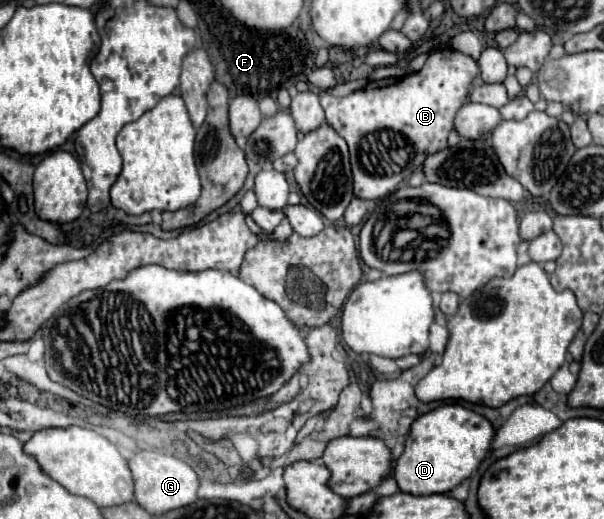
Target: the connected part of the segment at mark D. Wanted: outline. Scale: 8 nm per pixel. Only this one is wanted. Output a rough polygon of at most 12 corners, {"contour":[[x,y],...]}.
{"contour":[[462,405],[420,415],[394,463],[398,489],[448,493],[494,429]]}

